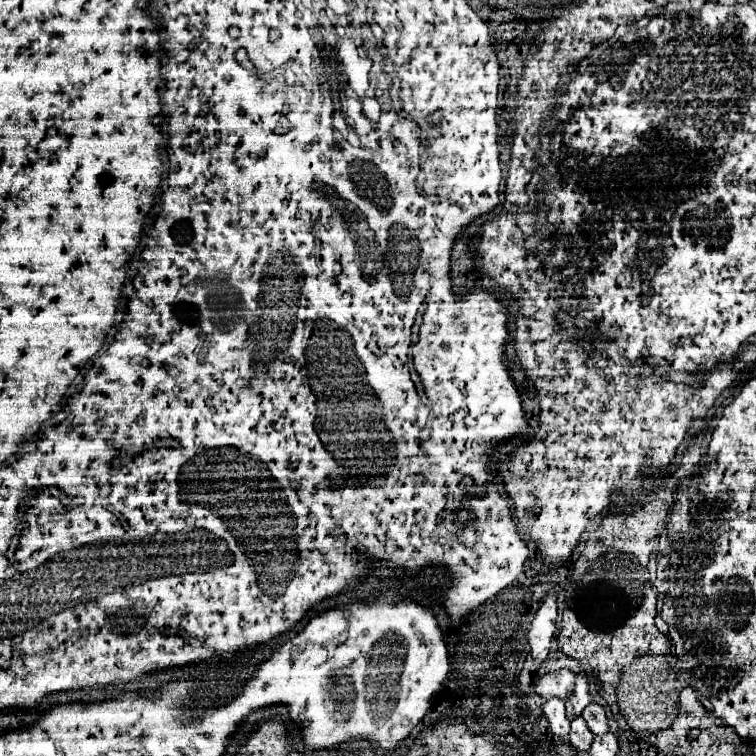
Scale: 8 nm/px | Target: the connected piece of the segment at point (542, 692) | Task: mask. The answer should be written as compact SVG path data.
M559 670L559 672L545 674L545 676L537 682L535 692L537 692L543 700L549 700L549 698L567 700L567 698L573 694L573 688L575 688L575 674L569 672L569 670Z

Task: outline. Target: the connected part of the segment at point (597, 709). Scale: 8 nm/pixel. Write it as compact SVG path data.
M589 704L583 712L583 720L587 722L589 730L593 734L605 734L609 732L609 726L607 726L607 714L603 710L603 706L599 704Z

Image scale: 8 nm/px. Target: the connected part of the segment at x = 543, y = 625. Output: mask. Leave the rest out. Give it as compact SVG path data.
M549 592L549 596L543 600L541 608L537 610L533 624L529 628L529 634L527 634L529 646L531 646L531 656L539 664L543 664L549 656L551 640L557 630L555 622L557 622L557 602L555 602L555 592Z

